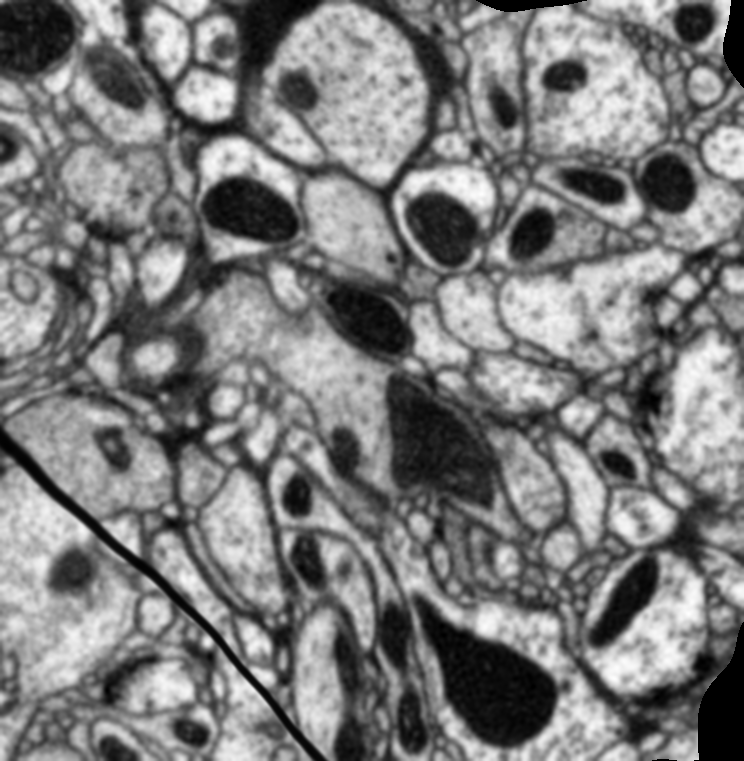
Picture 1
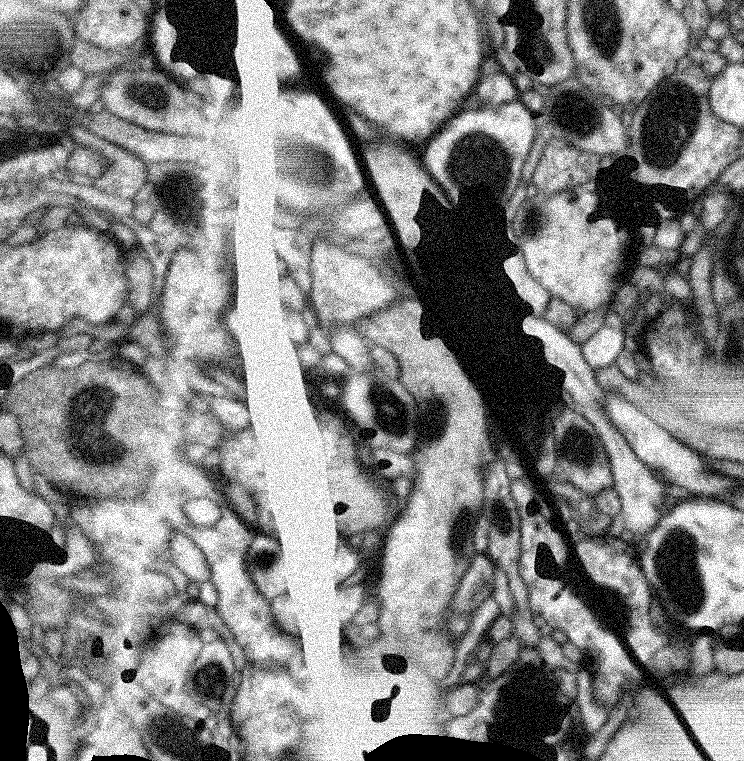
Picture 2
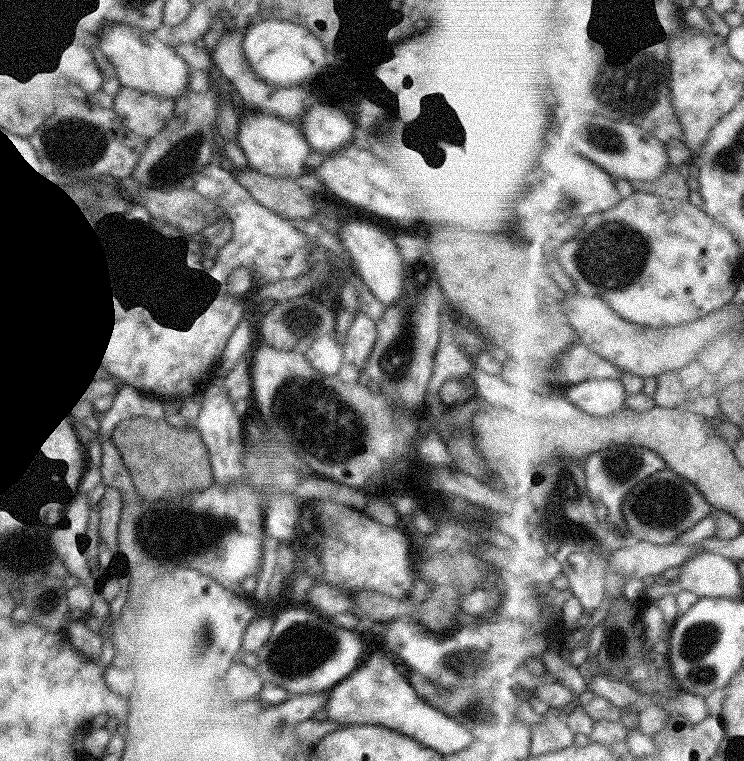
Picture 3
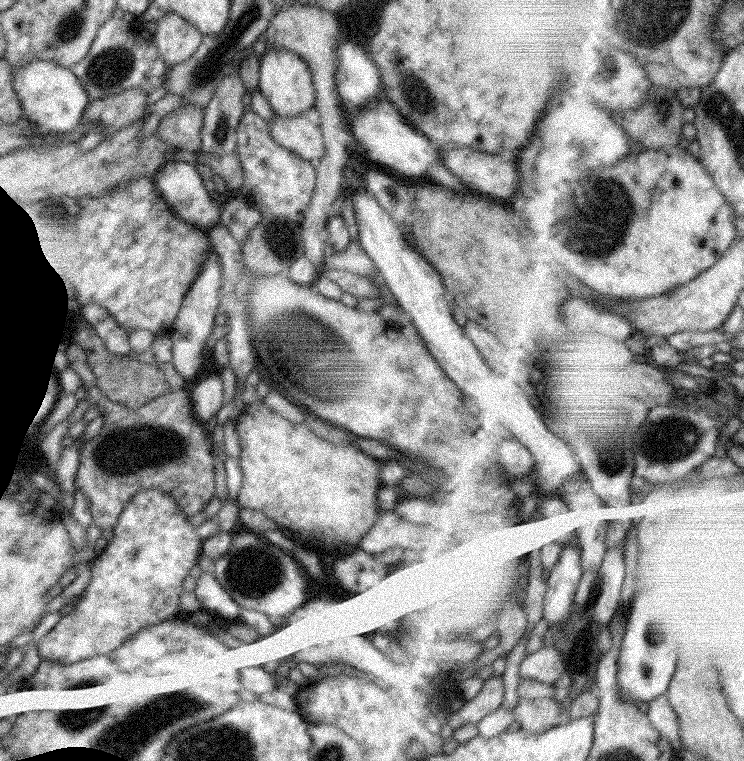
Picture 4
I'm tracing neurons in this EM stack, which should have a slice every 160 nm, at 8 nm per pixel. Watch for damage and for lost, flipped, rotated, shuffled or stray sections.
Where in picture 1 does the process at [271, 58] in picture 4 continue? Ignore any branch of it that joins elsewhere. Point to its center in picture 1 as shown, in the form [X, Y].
[168, 42]

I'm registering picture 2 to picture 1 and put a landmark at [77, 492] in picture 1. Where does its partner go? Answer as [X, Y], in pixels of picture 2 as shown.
[74, 468]

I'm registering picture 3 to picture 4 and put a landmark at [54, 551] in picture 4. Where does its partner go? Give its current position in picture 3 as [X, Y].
[89, 675]

